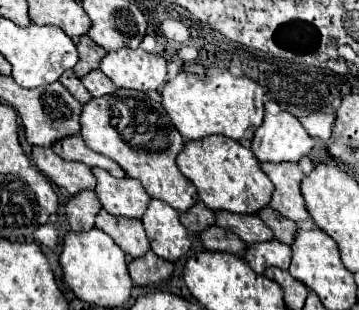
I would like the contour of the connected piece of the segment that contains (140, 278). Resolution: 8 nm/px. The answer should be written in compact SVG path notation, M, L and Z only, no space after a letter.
M146 253L146 257L130 261L128 269L136 287L158 287L162 281L168 281L172 277L174 265L162 261L154 253Z

